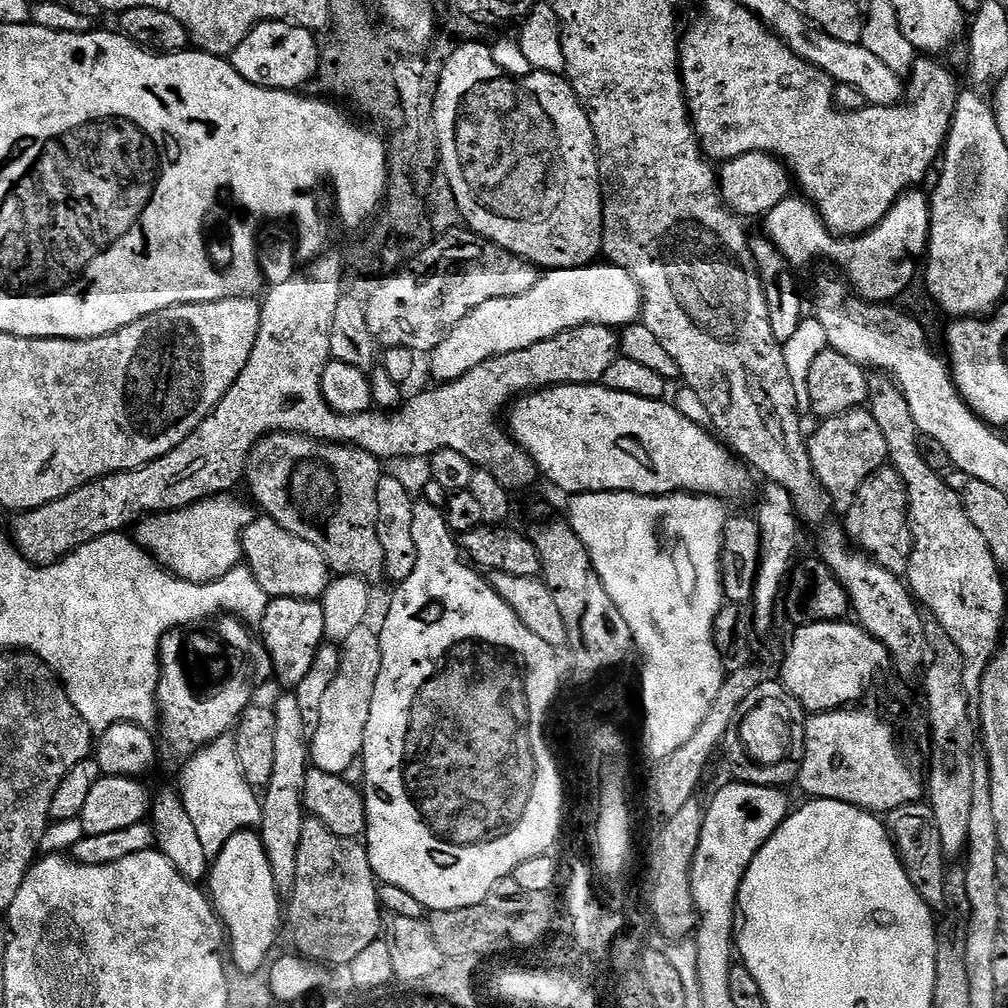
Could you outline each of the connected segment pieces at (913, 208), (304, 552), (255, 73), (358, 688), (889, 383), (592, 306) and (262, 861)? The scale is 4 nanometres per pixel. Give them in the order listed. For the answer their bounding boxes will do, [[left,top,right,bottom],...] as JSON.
[[763,190,930,304],[240,518,321,600],[231,24,320,89],[309,625,381,775],[866,374,1004,674],[427,262,642,382],[207,830,282,973]]

